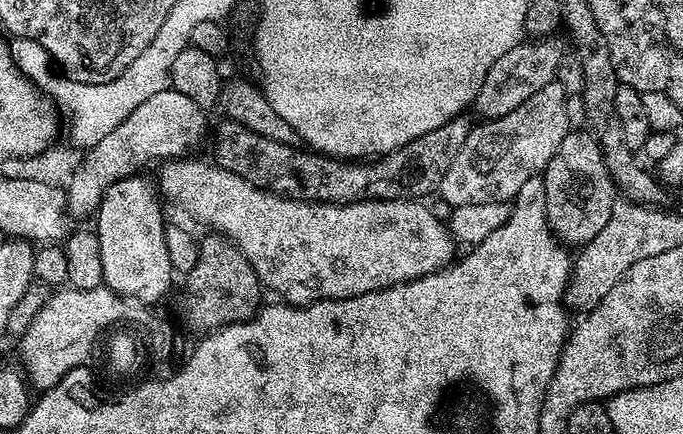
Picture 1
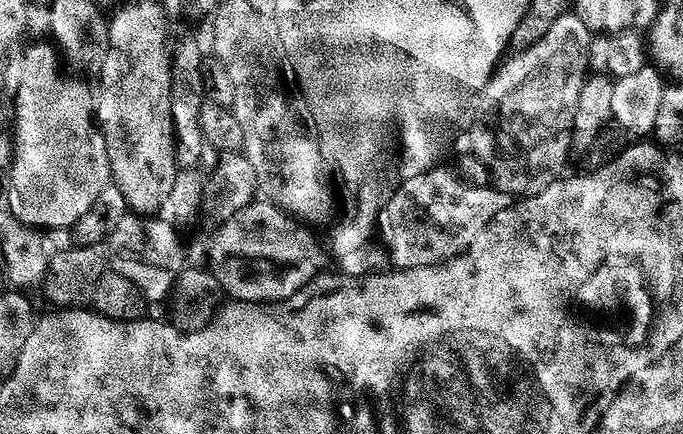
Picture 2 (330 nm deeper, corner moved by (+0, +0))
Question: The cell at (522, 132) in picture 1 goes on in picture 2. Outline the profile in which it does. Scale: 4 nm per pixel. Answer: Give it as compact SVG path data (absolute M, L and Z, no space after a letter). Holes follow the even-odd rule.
M575 11L565 12L558 22L554 22L554 26L550 26L550 30L546 30L546 34L542 34L542 38L538 38L538 42L513 51L471 101L470 152L488 167L491 183L501 192L507 192L509 197L533 196L565 175L568 152L573 151L574 110L578 106L578 94L582 94L582 86L590 75L588 59L592 56L592 39L594 33L586 26L586 22L582 22Z

